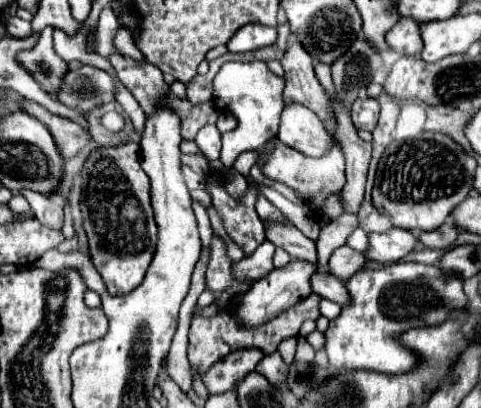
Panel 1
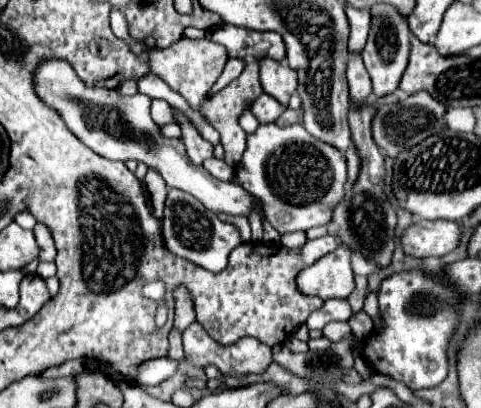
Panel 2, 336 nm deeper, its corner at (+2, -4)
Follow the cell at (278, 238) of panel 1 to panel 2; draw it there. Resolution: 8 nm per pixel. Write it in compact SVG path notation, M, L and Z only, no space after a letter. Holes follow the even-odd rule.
M175 188L169 190L167 202L165 202L165 216L163 216L163 236L165 244L171 252L175 252L181 258L191 260L197 266L203 266L205 270L219 272L227 266L227 258L235 246L243 242L241 232L231 222L221 222L215 212L203 208L193 196L187 196L187 192L179 192Z

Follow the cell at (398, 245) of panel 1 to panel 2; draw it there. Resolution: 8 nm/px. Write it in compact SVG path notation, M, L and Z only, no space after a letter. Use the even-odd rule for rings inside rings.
M419 220L411 224L399 240L407 256L415 256L415 258L437 256L439 258L449 254L459 244L459 234L461 234L461 228L455 222Z

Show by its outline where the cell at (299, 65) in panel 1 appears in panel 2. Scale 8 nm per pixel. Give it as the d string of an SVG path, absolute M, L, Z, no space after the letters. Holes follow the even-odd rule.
M263 124L253 134L247 134L247 150L235 172L241 186L263 202L265 218L279 234L297 230L305 232L313 226L329 224L333 218L335 204L339 204L345 198L345 182L347 182L345 156L335 146L315 140L315 136L311 136L303 128L303 124L291 124L291 126Z

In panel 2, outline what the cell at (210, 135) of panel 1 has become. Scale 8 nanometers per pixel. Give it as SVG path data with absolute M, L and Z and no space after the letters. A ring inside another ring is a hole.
M207 158L207 160L203 162L203 166L205 166L215 178L219 178L219 180L231 180L231 176L233 176L233 168L229 168L229 166L225 164L225 160Z

